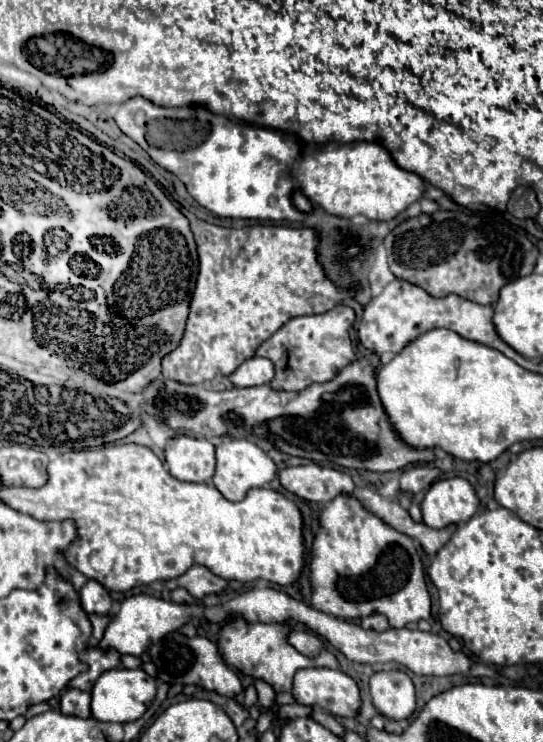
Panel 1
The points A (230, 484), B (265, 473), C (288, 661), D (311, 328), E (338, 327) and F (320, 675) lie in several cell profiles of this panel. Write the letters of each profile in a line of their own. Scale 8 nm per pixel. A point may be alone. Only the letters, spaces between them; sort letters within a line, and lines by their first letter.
A B
C
D E
F

